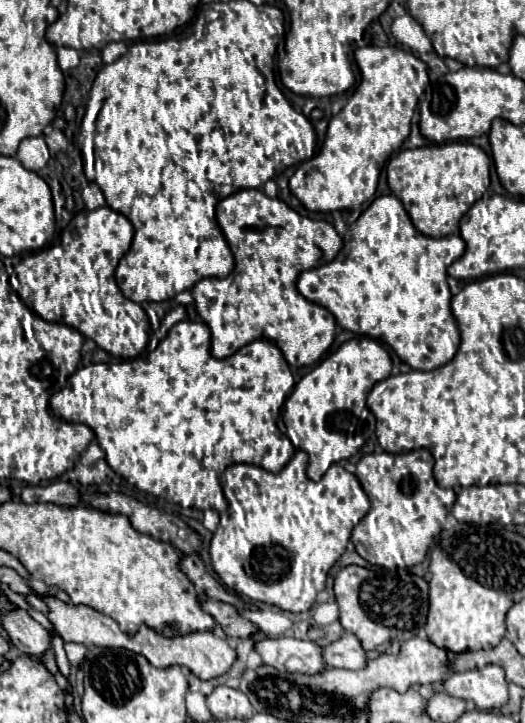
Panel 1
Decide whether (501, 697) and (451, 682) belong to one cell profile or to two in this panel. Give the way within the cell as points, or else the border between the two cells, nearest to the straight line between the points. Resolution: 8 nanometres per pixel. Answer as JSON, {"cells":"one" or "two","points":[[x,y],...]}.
{"cells":"one","points":[[472,676]]}

